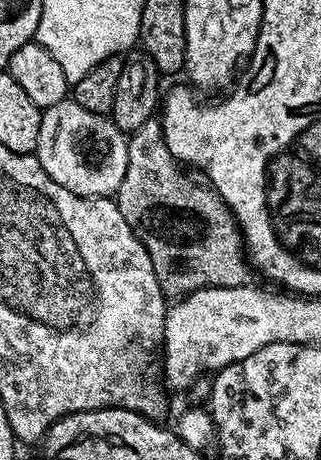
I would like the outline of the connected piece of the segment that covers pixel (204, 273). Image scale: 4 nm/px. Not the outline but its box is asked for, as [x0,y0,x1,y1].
[115,117,251,297]

